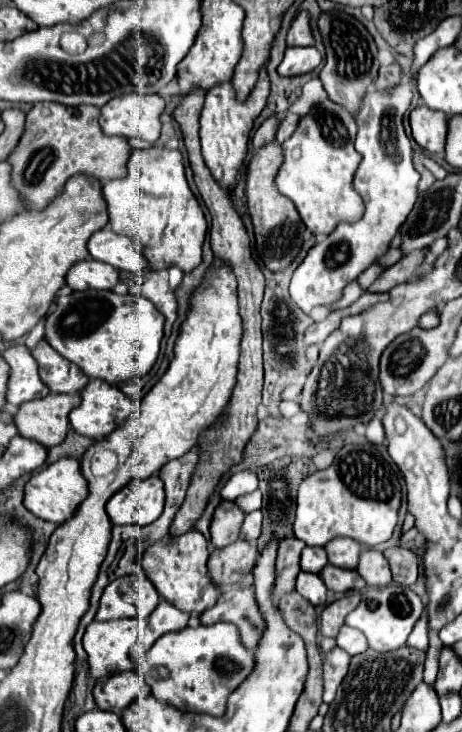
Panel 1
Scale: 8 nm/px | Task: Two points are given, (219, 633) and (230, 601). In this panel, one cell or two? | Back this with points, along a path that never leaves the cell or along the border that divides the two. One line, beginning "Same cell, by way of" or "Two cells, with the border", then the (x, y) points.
Two cells, with the border (201, 625), (211, 626), (218, 622), (235, 624), (241, 636), (243, 647), (248, 652), (254, 653)

